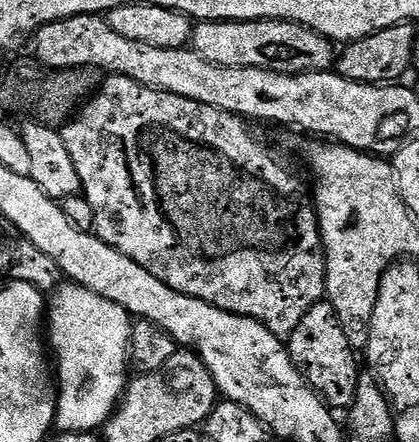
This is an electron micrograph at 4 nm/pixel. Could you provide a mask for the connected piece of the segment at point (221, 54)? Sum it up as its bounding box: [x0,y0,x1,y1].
[193,19,336,75]

